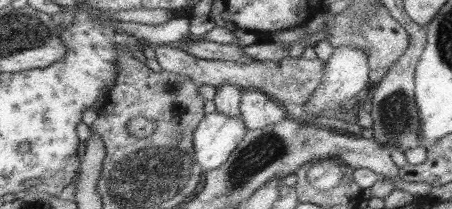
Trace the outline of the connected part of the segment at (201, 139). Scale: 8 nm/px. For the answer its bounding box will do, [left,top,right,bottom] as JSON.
[191,110,247,174]

